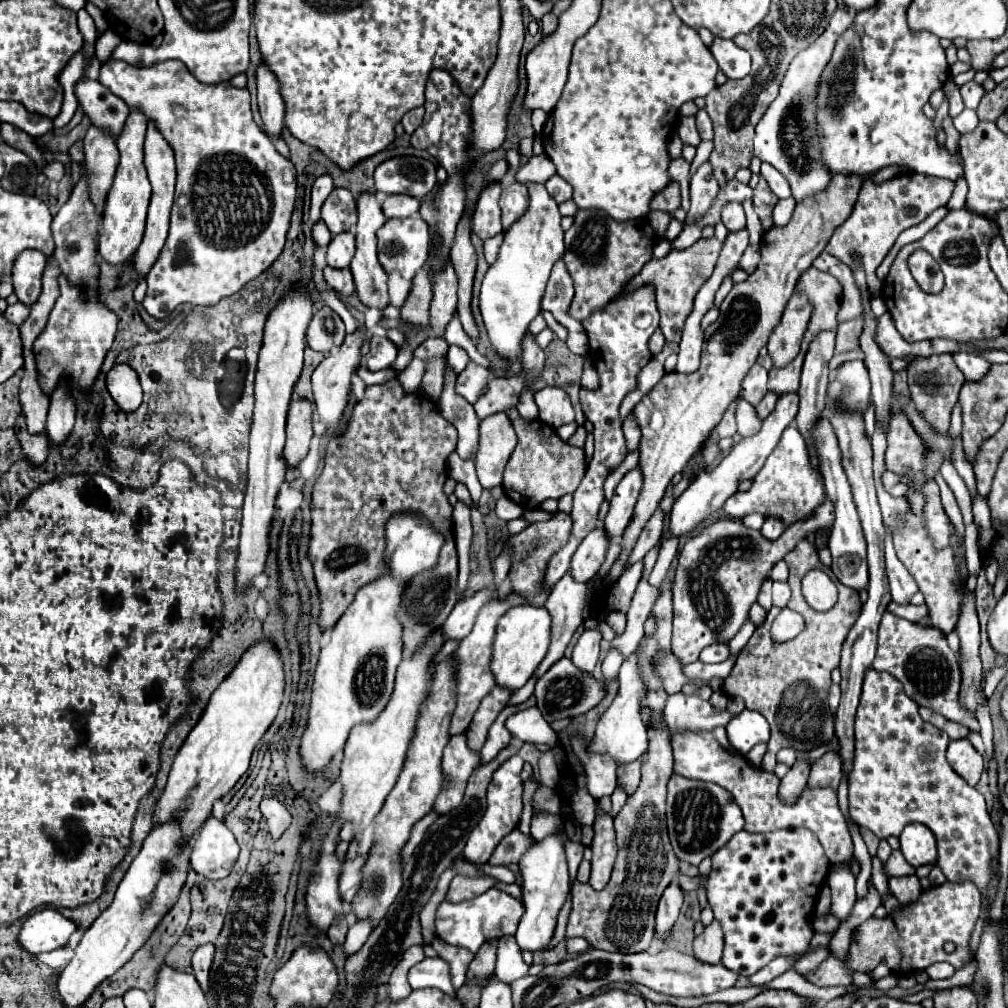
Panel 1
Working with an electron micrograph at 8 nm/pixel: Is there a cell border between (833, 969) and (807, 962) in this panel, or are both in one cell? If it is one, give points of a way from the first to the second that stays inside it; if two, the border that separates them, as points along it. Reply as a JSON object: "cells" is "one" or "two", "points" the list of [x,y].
{"cells":"two","points":[[806,976],[808,973],[814,973],[832,955]]}

